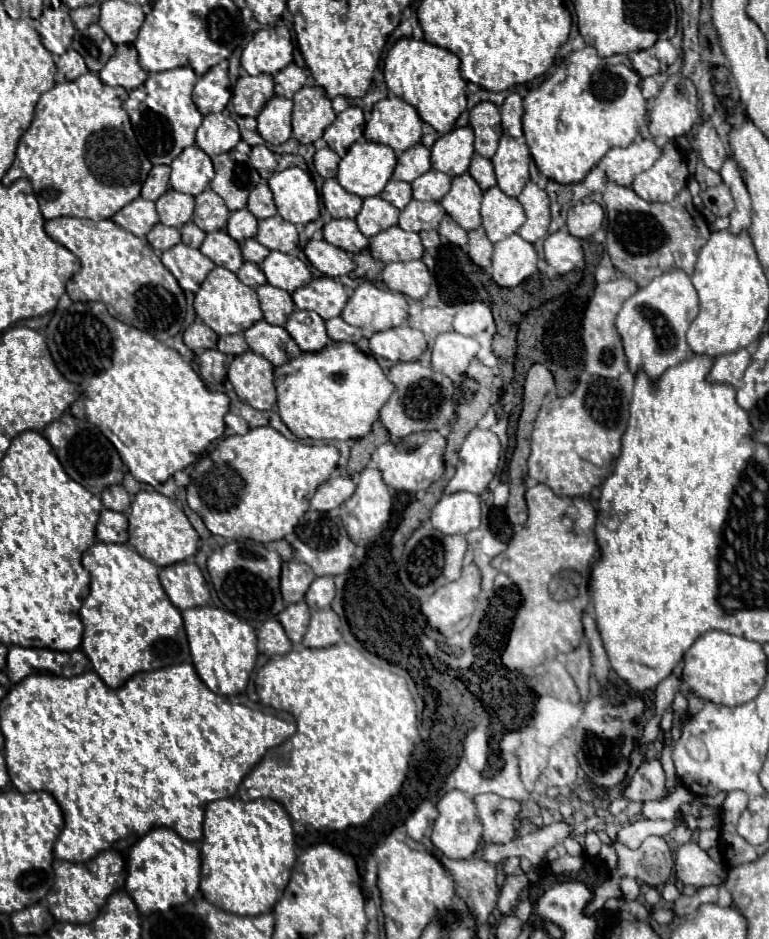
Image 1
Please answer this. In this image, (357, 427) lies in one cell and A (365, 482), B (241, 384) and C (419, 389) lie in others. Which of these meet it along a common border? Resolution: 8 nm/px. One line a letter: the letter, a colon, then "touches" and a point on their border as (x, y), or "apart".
A: apart
B: touches (274, 387)
C: touches (389, 397)

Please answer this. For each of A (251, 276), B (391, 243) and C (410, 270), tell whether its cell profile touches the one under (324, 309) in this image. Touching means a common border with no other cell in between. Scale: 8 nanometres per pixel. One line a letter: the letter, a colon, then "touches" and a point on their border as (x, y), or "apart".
A: apart
B: apart
C: apart

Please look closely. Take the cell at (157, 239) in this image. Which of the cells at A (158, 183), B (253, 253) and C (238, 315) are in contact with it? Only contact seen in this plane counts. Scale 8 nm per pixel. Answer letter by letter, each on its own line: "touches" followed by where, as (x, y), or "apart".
A: apart
B: apart
C: apart

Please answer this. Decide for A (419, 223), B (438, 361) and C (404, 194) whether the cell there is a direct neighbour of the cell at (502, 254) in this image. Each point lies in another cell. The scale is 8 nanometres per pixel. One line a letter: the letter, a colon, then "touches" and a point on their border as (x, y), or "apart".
A: apart
B: apart
C: apart

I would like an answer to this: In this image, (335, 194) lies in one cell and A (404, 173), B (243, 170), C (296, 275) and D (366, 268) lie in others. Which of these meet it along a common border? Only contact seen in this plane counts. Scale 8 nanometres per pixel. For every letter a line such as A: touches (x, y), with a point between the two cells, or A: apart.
A: apart
B: apart
C: apart
D: apart

